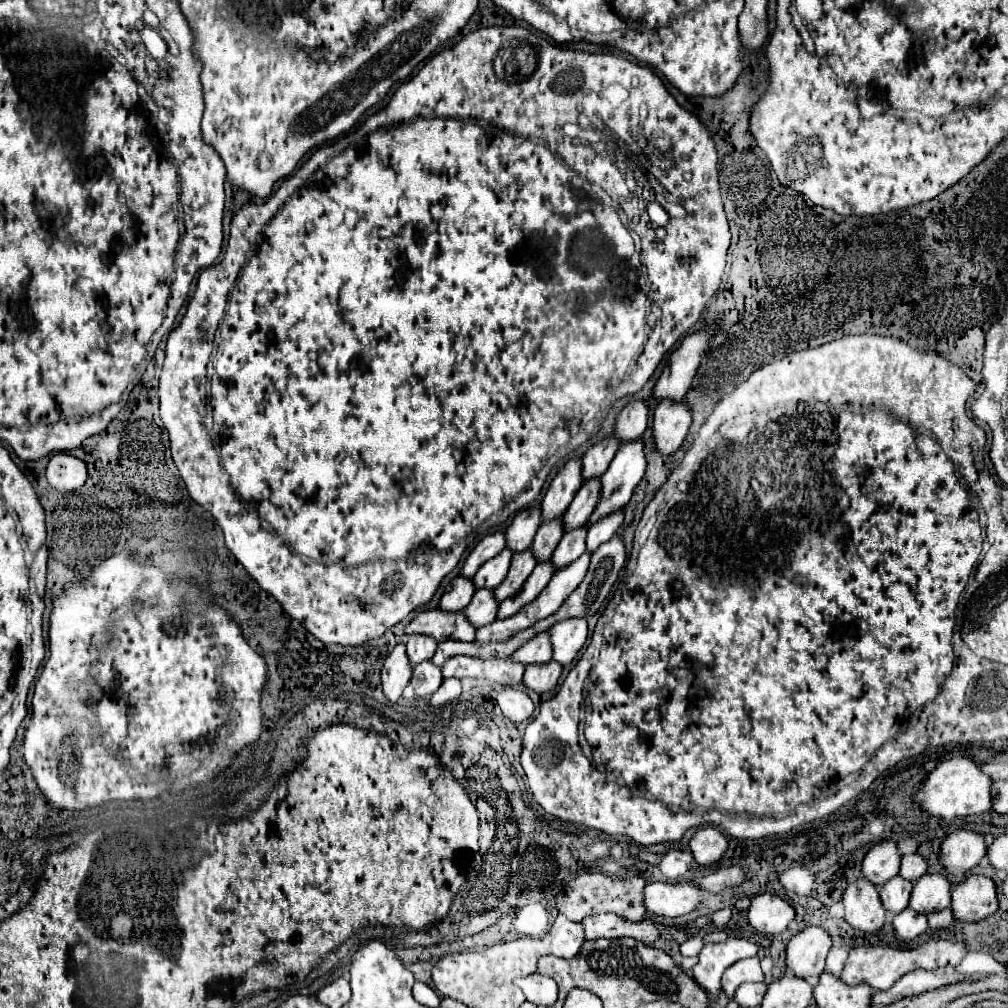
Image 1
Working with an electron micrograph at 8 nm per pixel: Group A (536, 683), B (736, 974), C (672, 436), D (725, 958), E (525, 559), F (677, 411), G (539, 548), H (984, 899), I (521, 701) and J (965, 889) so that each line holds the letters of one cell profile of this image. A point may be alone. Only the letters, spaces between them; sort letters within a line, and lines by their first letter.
A
B
C F
D
E
G
H J
I

